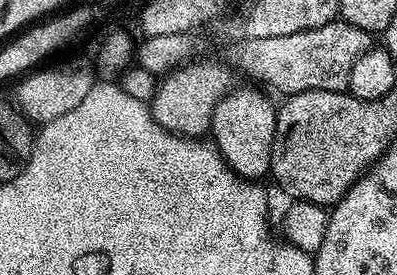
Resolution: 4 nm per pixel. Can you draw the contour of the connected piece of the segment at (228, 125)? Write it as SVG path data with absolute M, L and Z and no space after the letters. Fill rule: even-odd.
M234 86L219 101L219 105L215 105L211 139L231 170L243 179L261 181L269 175L277 107L260 91L260 86L249 86L253 87Z

